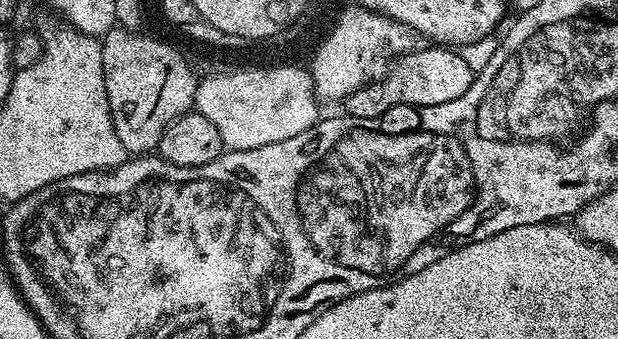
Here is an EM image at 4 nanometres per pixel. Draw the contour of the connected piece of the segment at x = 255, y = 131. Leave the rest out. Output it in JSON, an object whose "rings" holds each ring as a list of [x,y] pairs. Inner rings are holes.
{"rings":[[[283,64],[287,66],[257,66],[254,70],[237,70],[230,68],[225,75],[211,75],[202,77],[197,84],[197,100],[195,103],[196,113],[207,116],[207,120],[211,120],[211,124],[215,124],[215,128],[219,128],[219,136],[223,140],[223,144],[229,150],[250,150],[251,148],[263,148],[267,144],[279,144],[279,140],[291,140],[291,136],[299,136],[299,132],[307,132],[307,128],[311,128],[315,123],[320,122],[323,117],[323,111],[320,110],[319,99],[316,90],[313,89],[307,72],[301,64]]]}

